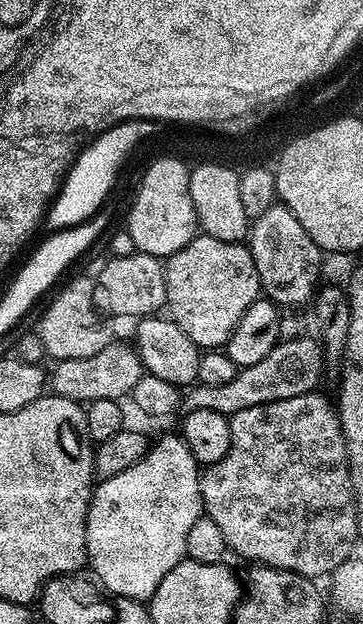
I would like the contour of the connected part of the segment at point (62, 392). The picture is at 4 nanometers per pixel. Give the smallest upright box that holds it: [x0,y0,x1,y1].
[48,343,144,403]

